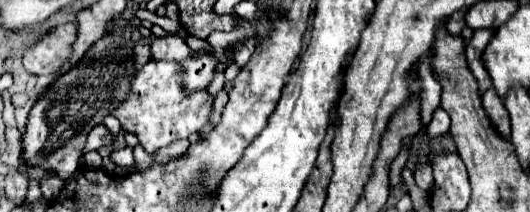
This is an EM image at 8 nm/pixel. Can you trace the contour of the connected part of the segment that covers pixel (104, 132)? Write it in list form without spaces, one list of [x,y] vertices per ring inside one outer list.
[[[101,124],[95,126],[88,134],[84,151],[82,151],[82,155],[80,156],[80,159],[78,161],[78,169],[85,167],[85,153],[91,150],[97,150],[103,146],[107,146],[111,144],[112,141],[112,134],[106,129],[105,126]]]

